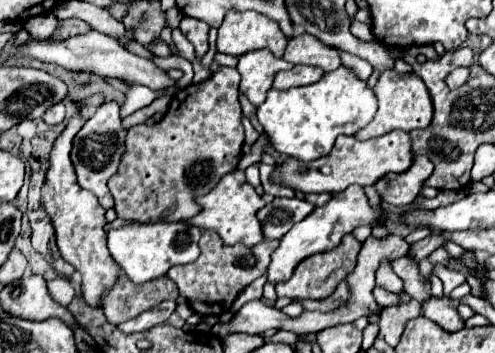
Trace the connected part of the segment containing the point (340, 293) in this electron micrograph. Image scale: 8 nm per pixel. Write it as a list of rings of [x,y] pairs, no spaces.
[[[344,280],[344,282],[340,282],[340,284],[338,284],[338,288],[334,290],[334,294],[332,294],[332,296],[328,296],[326,300],[304,300],[302,304],[304,304],[304,308],[306,308],[306,310],[332,312],[332,310],[340,308],[340,306],[342,306],[350,296],[352,296],[352,292],[350,292],[350,288],[348,288],[348,282]]]

